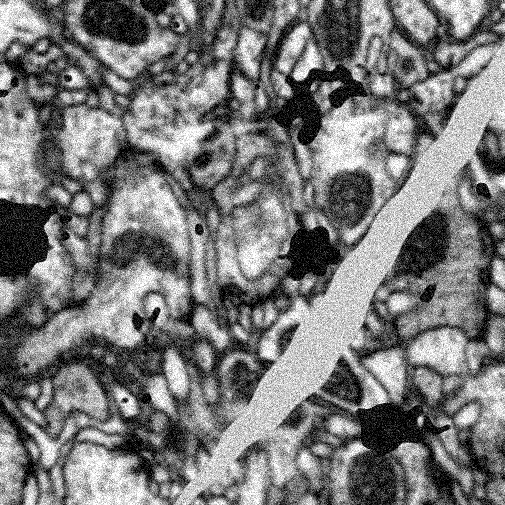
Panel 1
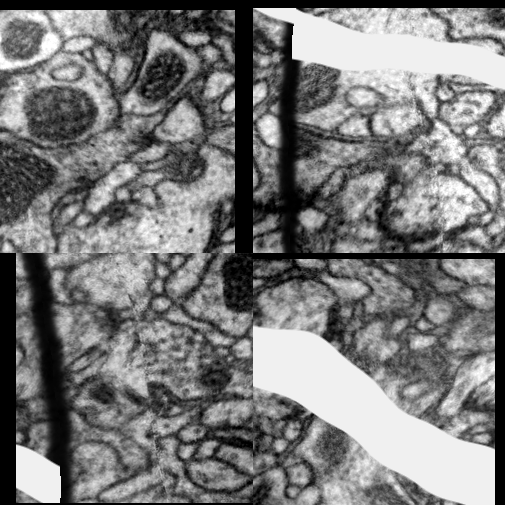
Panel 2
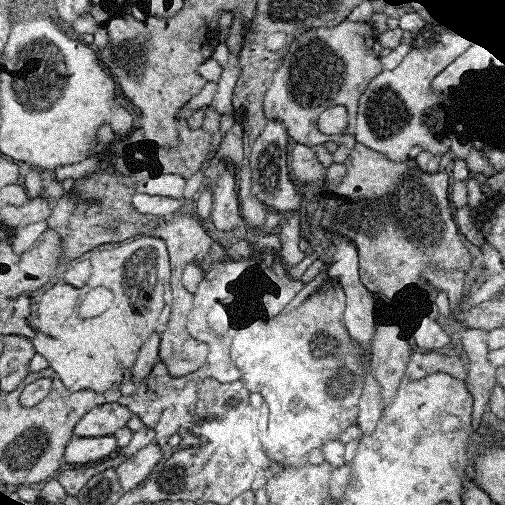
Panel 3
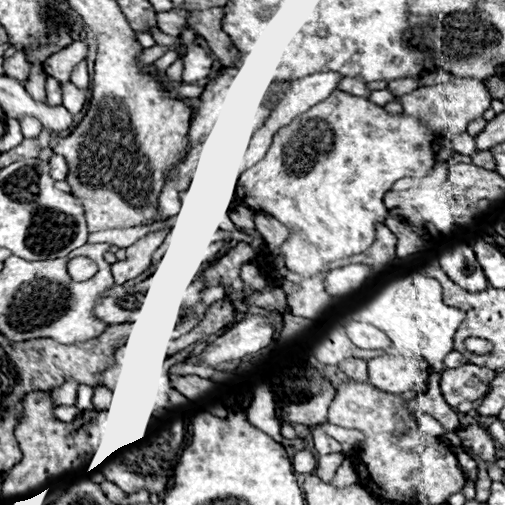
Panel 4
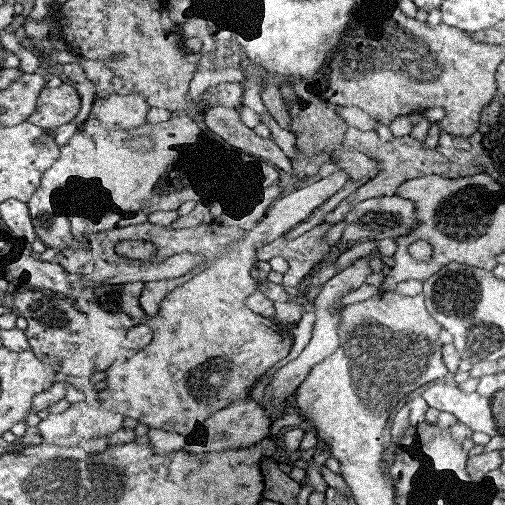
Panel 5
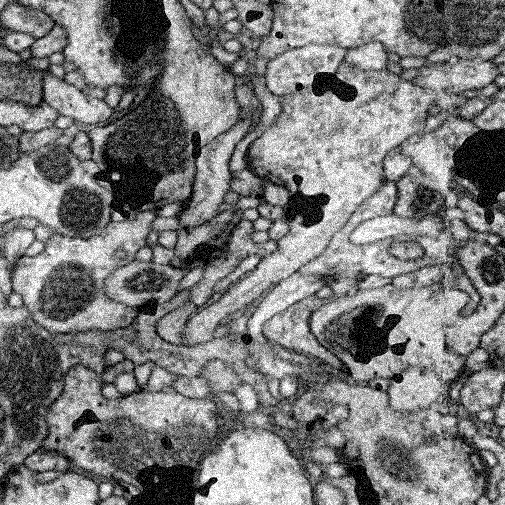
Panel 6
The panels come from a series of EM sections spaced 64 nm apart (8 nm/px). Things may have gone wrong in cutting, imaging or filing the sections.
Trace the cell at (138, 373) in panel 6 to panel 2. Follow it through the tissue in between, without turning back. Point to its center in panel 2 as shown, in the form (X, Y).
(145, 196)

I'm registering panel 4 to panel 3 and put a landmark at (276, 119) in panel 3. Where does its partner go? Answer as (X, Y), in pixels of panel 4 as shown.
(105, 314)

